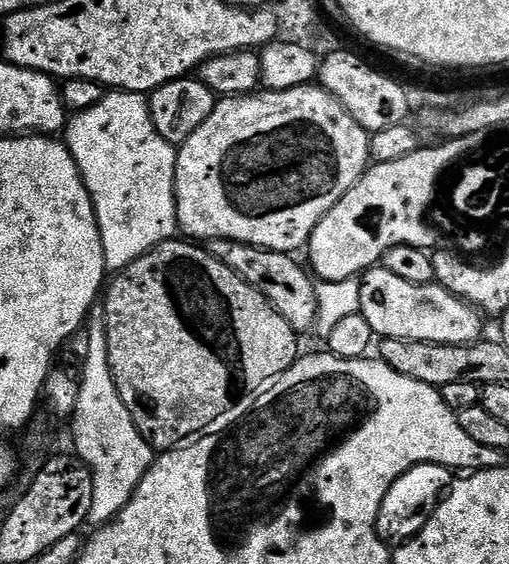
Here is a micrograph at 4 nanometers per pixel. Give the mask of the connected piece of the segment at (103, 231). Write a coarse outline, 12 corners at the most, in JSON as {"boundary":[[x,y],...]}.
{"boundary":[[141,94],[71,114],[107,272],[179,234],[178,147]]}

